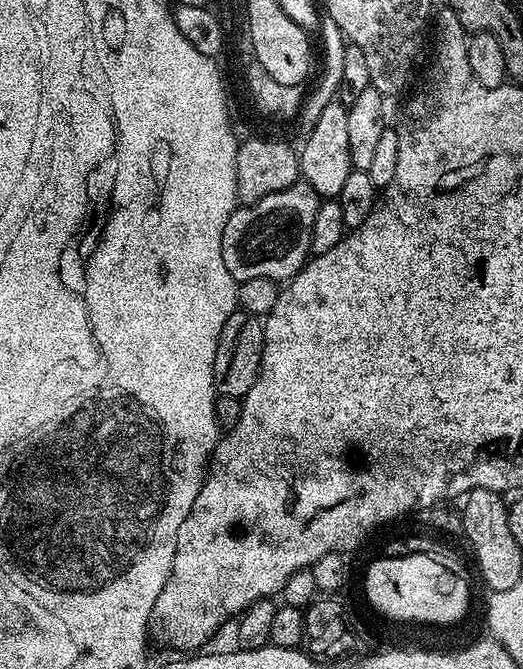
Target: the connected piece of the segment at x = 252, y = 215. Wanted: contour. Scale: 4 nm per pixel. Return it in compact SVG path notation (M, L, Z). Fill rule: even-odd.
M306 183L266 194L257 204L237 207L222 230L222 262L236 281L270 278L287 282L309 259L310 230L314 230L314 214L318 214L321 197Z

